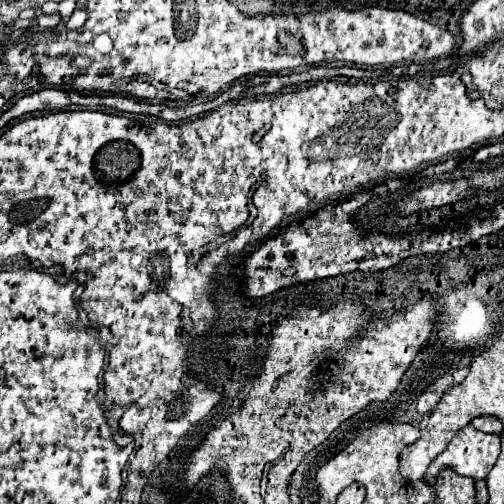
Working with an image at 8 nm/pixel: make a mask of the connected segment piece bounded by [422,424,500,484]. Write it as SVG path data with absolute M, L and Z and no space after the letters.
M468 424L450 440L446 450L436 456L436 460L428 466L422 480L426 480L426 484L432 484L438 472L444 468L456 470L460 476L482 480L496 464L498 454L500 438L494 434L484 434L476 430L472 424Z

